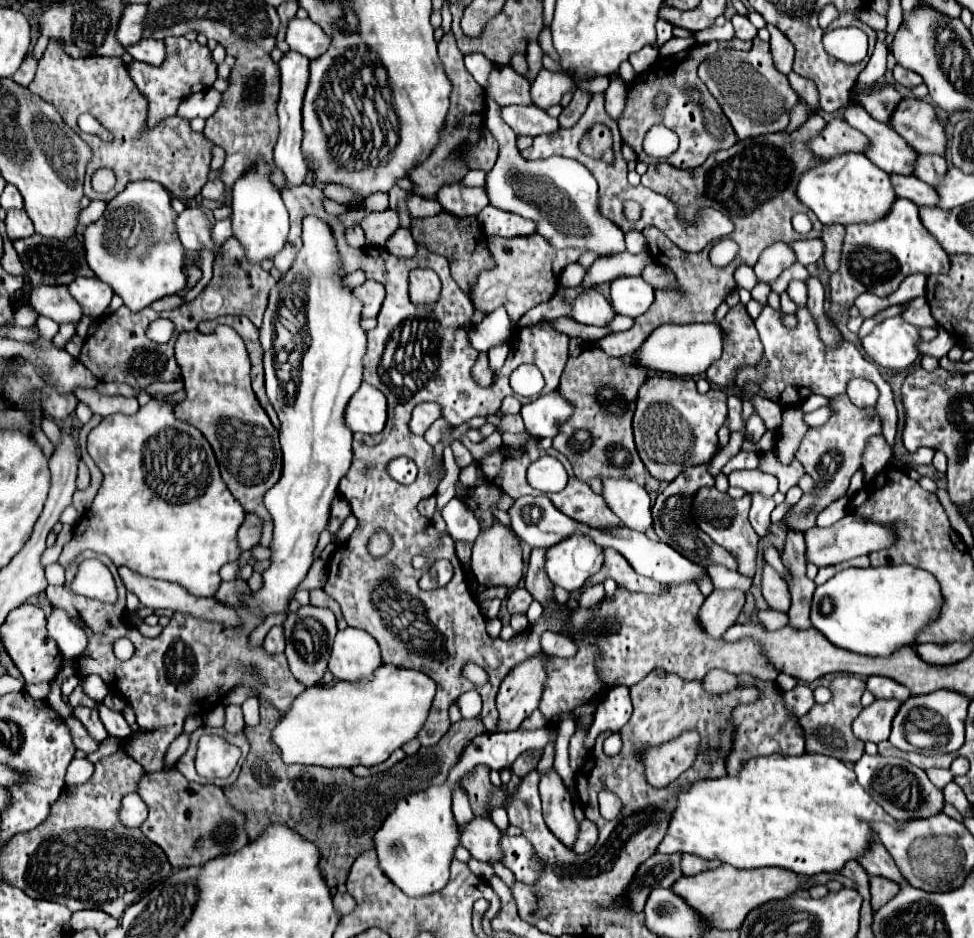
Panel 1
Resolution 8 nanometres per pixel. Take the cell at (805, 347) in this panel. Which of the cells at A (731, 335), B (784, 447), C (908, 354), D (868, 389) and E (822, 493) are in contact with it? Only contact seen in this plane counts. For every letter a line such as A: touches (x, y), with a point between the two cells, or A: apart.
A: touches (759, 340)
B: touches (790, 407)
C: touches (874, 362)
D: touches (867, 380)
E: touches (880, 419)

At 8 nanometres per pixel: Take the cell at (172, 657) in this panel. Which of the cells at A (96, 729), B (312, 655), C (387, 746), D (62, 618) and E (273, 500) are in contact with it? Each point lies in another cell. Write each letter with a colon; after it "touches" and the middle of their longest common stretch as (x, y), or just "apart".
A: apart
B: touches (291, 672)
C: touches (293, 701)
D: touches (78, 625)
E: touches (250, 611)

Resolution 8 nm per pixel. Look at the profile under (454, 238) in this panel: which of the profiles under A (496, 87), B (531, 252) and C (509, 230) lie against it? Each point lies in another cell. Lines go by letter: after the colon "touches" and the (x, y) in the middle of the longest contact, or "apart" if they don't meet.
A: apart
B: touches (486, 268)
C: touches (481, 226)

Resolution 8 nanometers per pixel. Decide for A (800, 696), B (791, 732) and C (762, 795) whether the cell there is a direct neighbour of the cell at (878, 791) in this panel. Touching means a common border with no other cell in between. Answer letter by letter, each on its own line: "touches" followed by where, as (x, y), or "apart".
A: apart
B: apart
C: touches (871, 796)

